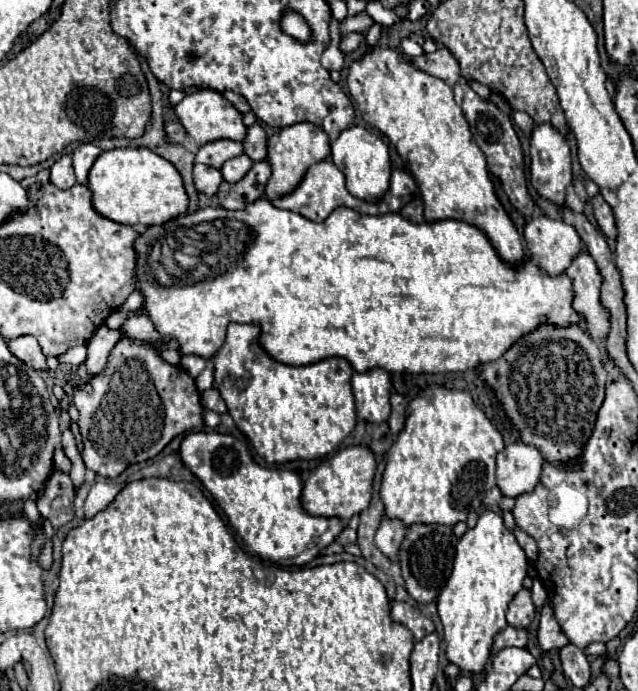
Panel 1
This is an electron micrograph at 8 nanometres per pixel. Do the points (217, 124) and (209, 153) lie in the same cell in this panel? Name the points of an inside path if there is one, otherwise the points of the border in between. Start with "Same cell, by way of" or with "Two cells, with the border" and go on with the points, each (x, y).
Two cells, with the border (199, 147), (204, 146), (204, 144), (209, 144), (210, 142), (215, 142), (216, 140), (233, 140), (234, 142), (242, 143)

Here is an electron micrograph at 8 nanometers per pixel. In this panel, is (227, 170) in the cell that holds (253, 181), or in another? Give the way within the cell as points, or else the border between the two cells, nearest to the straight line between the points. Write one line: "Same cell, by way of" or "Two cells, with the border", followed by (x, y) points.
Two cells, with the border (223, 181), (234, 183), (238, 182), (238, 180), (242, 180), (242, 178), (246, 176), (246, 174), (252, 169), (253, 163)

